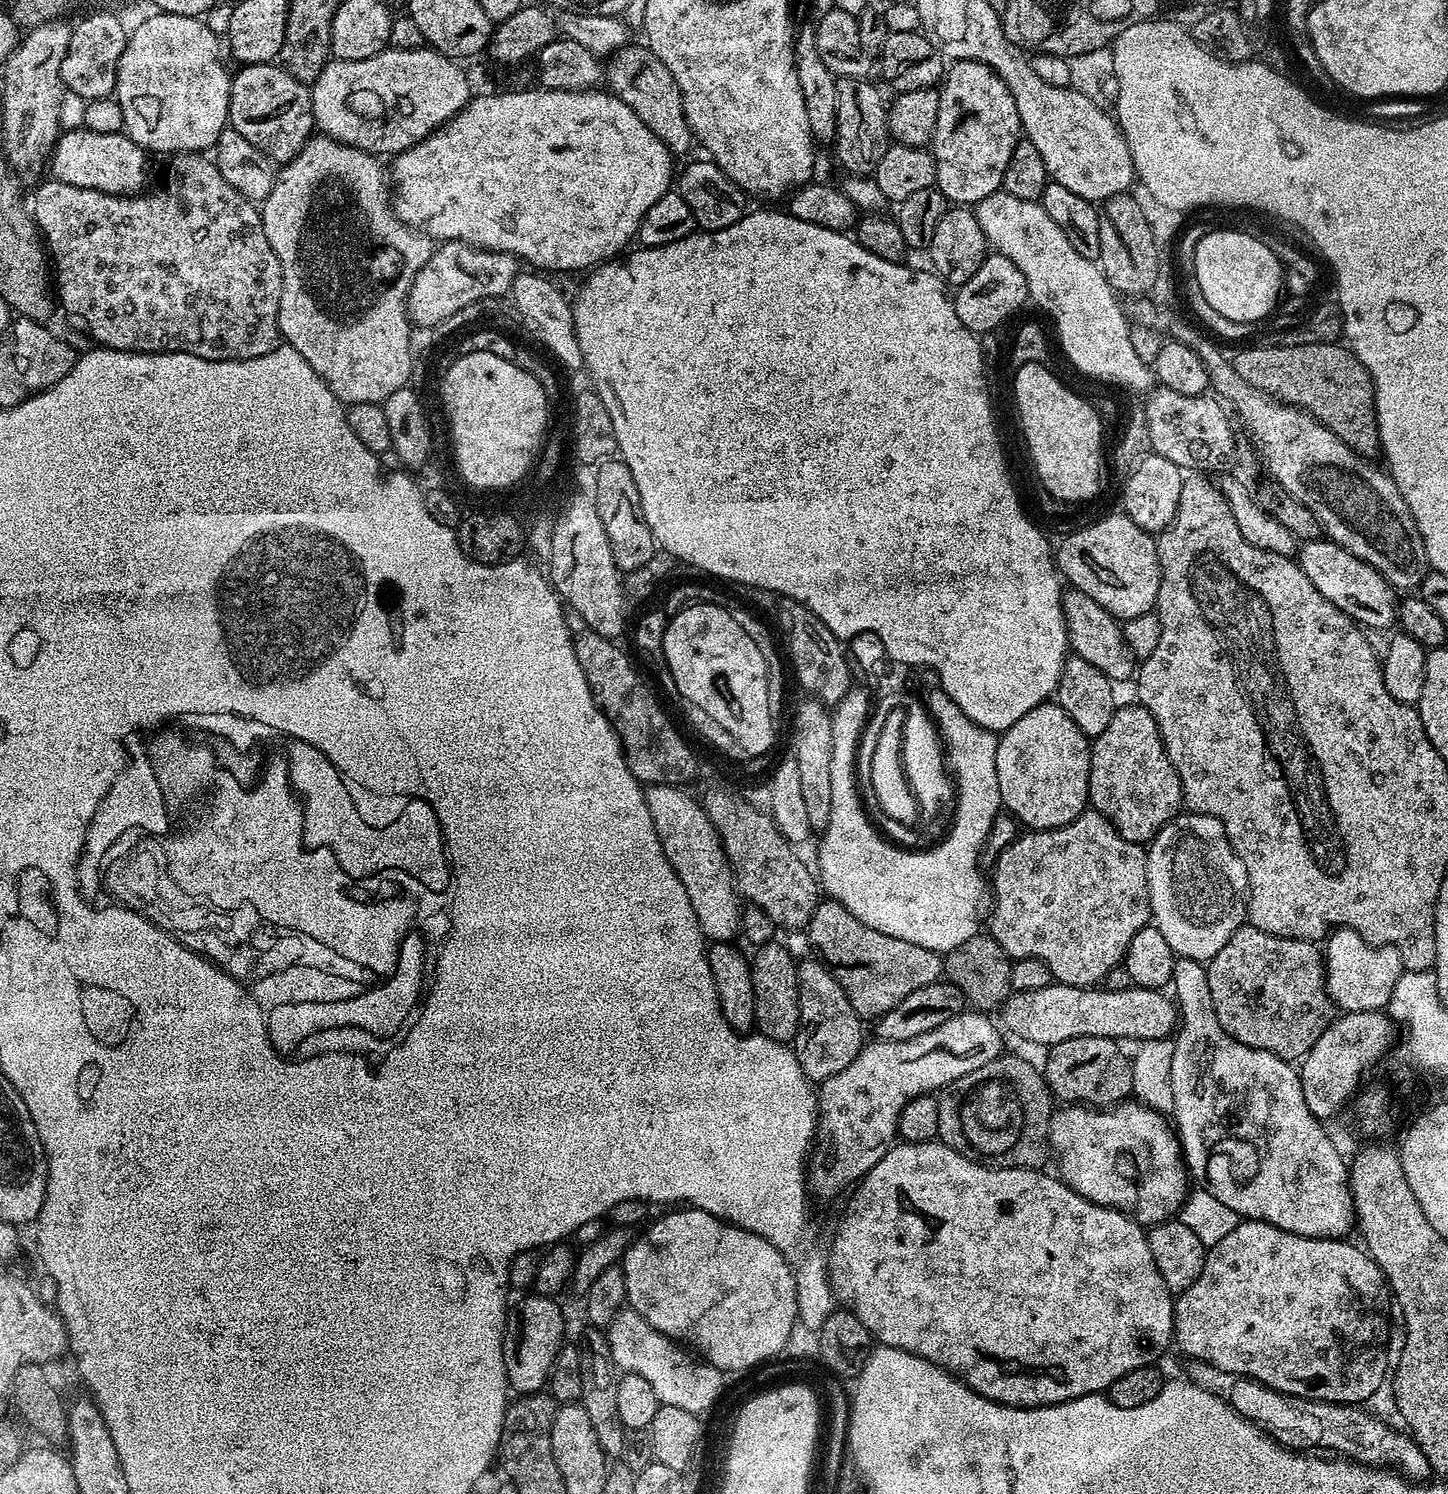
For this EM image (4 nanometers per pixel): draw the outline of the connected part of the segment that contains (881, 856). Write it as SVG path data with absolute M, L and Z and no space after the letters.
M853 686L848 689L845 694L835 705L832 712L832 761L830 762L830 822L827 828L823 829L822 836L824 841L820 844L820 872L818 868L818 880L831 899L837 900L842 906L846 906L846 910L850 910L850 914L854 914L854 918L858 918L858 922L862 922L866 926L870 926L870 930L878 930L878 934L890 934L890 938L902 938L902 942L914 942L918 946L922 946L931 952L939 952L947 954L953 952L958 946L962 946L970 937L977 935L976 928L976 907L980 904L980 868L976 863L980 860L980 847L984 844L984 839L988 836L988 831L992 828L992 823L996 820L996 815L1002 812L1000 802L1000 791L998 790L998 770L996 769L996 742L997 733L990 732L978 726L974 722L970 722L970 718L966 718L966 714L962 714L960 707L944 693L943 690L935 693L936 705L934 713L938 718L938 730L943 731L943 737L947 737L949 747L951 748L953 763L956 763L957 772L960 774L961 799L959 819L956 820L956 829L952 832L952 840L948 840L948 844L944 844L944 848L936 848L936 852L928 852L928 856L904 856L904 852L892 852L892 848L888 848L888 844L884 844L884 840L876 840L876 836L872 836L871 828L865 824L864 816L861 816L859 804L856 802L856 795L852 792L852 763L855 762L855 747L858 743L857 733L860 724L864 720L865 713L865 687Z

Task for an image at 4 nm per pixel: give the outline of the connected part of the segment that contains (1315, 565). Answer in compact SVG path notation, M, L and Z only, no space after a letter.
M1327 538L1305 540L1298 548L1298 563L1306 578L1314 582L1314 587L1318 594L1322 594L1322 598L1334 602L1338 610L1342 610L1365 629L1388 628L1397 623L1397 589L1388 584L1386 578L1382 578L1382 574L1374 570L1374 566L1350 554L1350 550Z

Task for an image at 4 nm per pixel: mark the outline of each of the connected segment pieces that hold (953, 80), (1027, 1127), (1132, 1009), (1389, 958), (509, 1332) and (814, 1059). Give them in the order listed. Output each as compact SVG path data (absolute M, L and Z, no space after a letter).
M977 60L955 61L945 71L938 91L938 126L934 126L930 145L931 154L936 160L935 187L939 188L945 201L953 205L974 206L982 202L982 198L990 198L990 194L1001 191L1010 154L1014 154L1016 141L1022 136L1018 106L1014 106L1014 94L1010 94L1006 82L1002 82L990 66Z
M1001 1054L998 1058L994 1058L990 1062L986 1062L986 1066L978 1066L978 1070L974 1070L970 1074L966 1074L962 1078L958 1078L953 1084L943 1089L942 1095L939 1097L940 1105L938 1106L938 1139L941 1144L950 1146L954 1150L958 1150L963 1156L979 1158L981 1161L987 1162L989 1165L998 1168L1034 1168L1039 1169L1044 1159L1049 1159L1050 1145L1048 1143L1048 1127L1052 1121L1052 1113L1054 1111L1054 1097L1052 1091L1048 1088L1048 1083L1044 1080L1043 1071L1039 1067L1036 1068L1028 1060L1023 1060L1020 1056L1008 1056Z
M1050 983L1042 990L1013 992L1002 1005L1003 1027L1032 1044L1051 1046L1070 1038L1097 1036L1117 1042L1123 1036L1133 1042L1148 1039L1167 1040L1178 1027L1178 1009L1171 995L1159 988L1079 988L1069 984Z
M1341 926L1329 931L1322 944L1322 955L1324 984L1341 1013L1387 1009L1390 994L1394 994L1398 978L1405 972L1400 952L1393 944L1371 944L1353 928Z
M531 1294L525 1300L515 1301L508 1317L504 1342L504 1369L508 1375L508 1387L513 1393L527 1394L541 1391L552 1375L554 1358L566 1343L564 1337L564 1312L555 1304L552 1296Z
M819 958L801 959L796 965L800 987L800 1025L796 1031L794 1051L802 1070L813 1082L834 1078L846 1070L865 1046L862 1018L850 1006L846 990L834 978L834 974Z

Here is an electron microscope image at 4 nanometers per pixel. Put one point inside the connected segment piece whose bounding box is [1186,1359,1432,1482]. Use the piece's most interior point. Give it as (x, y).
(1364, 1439)

